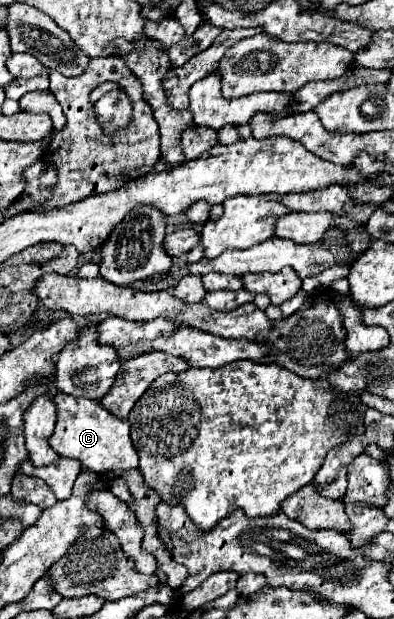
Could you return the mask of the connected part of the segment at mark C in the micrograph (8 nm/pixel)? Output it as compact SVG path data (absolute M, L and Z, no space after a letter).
M57 393L53 397L53 403L57 407L55 431L49 437L49 445L53 451L57 451L61 457L77 459L89 471L95 471L95 473L113 471L115 477L119 477L127 469L137 467L139 457L129 439L127 421L113 417L99 401L93 401L93 399L75 399L75 397Z

